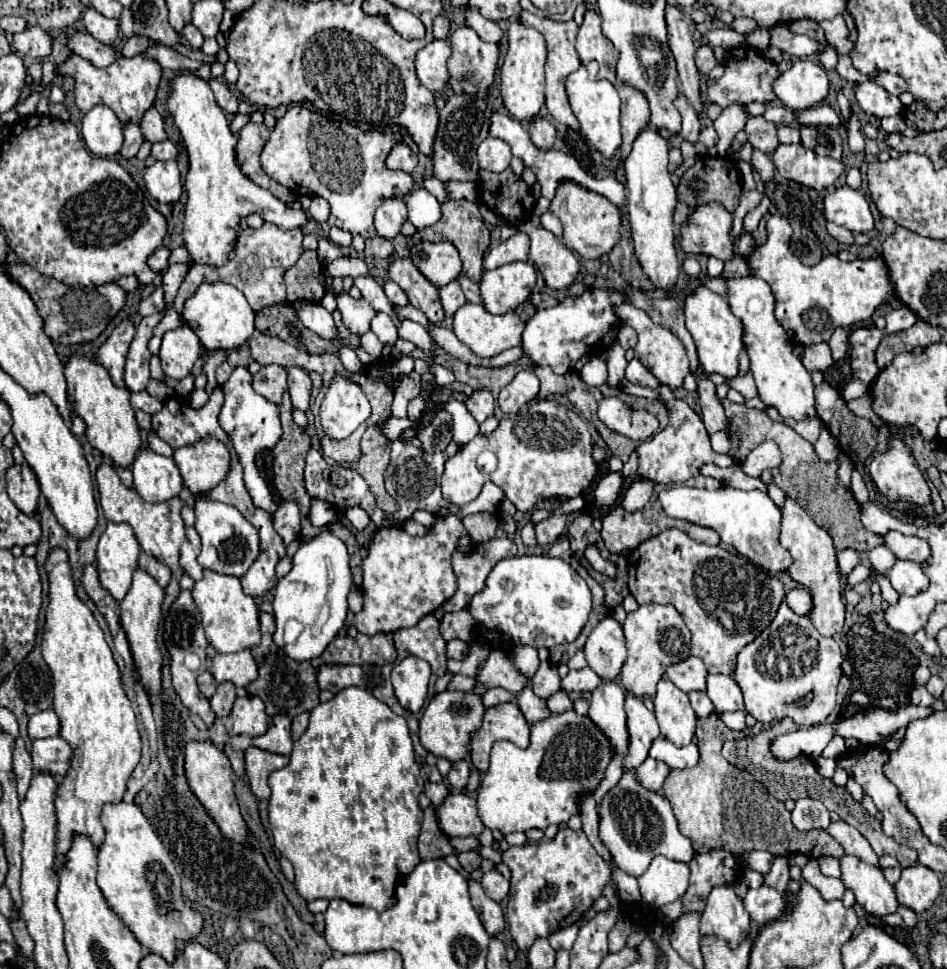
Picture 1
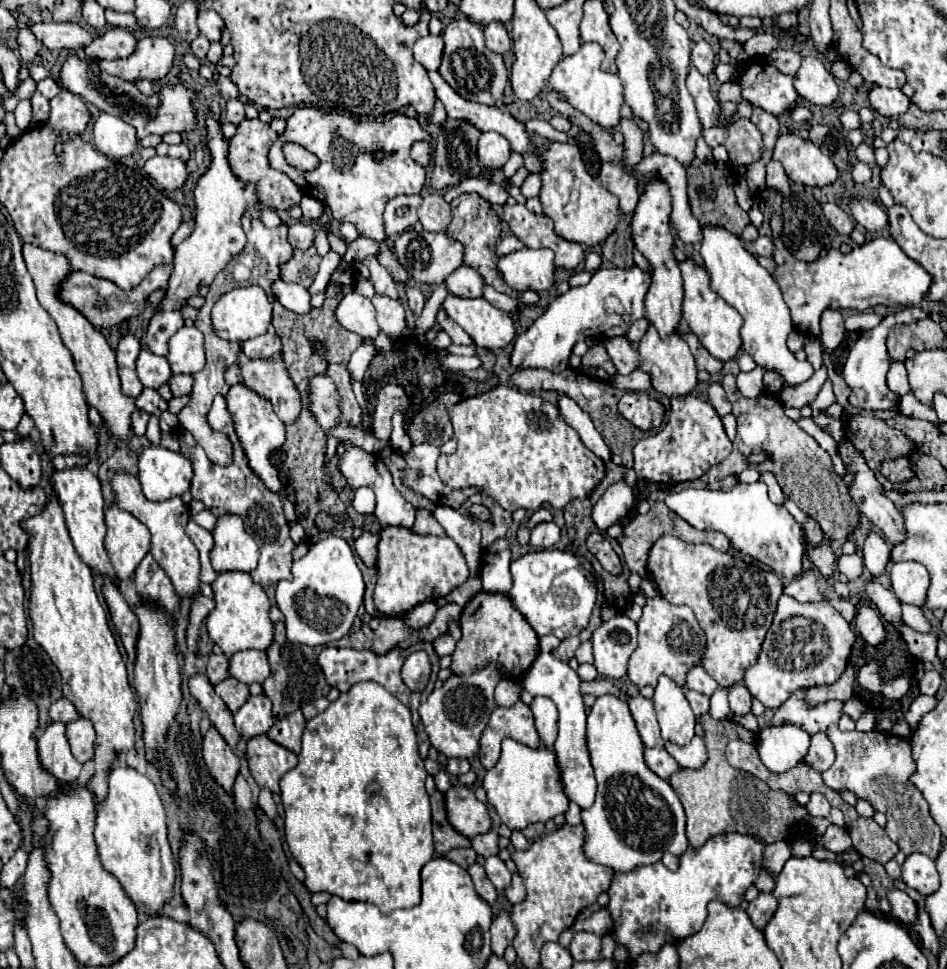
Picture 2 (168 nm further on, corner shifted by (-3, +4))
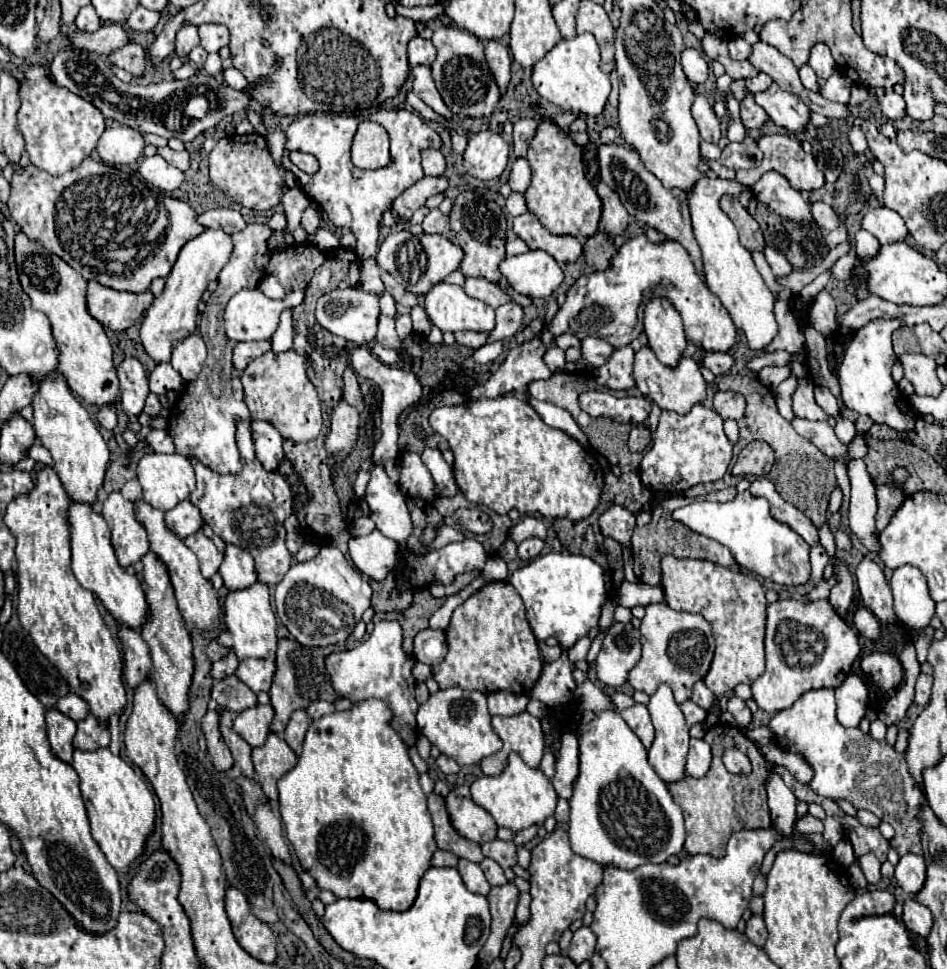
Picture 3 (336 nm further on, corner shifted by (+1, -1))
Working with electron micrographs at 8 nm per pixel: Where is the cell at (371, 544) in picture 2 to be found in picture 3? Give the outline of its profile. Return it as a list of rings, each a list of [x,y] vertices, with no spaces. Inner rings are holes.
[[[374,529],[370,535],[364,537],[352,537],[348,543],[350,557],[354,565],[368,577],[382,581],[396,565],[400,545],[386,535],[382,535],[378,529]]]

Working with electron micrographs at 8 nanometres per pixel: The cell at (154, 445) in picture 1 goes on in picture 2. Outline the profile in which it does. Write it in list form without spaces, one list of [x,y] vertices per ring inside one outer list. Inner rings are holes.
[[[150,416],[148,430],[146,430],[146,438],[148,438],[152,444],[158,444],[158,442],[160,442],[160,426],[158,426],[158,418],[156,418],[156,416]]]

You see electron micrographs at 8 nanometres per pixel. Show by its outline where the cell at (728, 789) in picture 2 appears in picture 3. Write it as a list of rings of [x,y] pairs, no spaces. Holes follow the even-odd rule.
[[[718,723],[714,727],[710,727],[704,735],[704,741],[712,747],[712,765],[710,771],[700,777],[684,777],[680,781],[668,783],[668,791],[674,797],[674,803],[678,803],[684,811],[684,819],[686,819],[686,853],[708,853],[714,857],[722,857],[726,843],[730,839],[733,832],[749,829],[768,829],[772,825],[770,821],[770,811],[766,805],[766,777],[768,777],[768,763],[762,757],[762,753],[756,749],[756,745],[744,735],[740,733],[740,729],[736,727],[726,727],[726,731],[730,733],[730,747],[732,739],[736,749],[742,749],[750,763],[752,763],[752,773],[748,775],[732,775],[726,771],[726,767],[722,765],[722,753],[726,751],[726,735],[724,735],[724,725]]]

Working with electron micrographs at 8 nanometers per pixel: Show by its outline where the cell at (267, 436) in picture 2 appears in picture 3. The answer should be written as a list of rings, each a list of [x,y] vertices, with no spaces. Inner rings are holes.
[[[252,421],[252,441],[256,447],[256,457],[266,471],[274,471],[284,457],[282,435],[268,421]]]

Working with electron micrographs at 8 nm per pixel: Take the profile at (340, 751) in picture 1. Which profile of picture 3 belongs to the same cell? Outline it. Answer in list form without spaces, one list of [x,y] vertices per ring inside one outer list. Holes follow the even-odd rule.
[[[378,699],[358,701],[348,711],[334,711],[316,719],[306,733],[296,767],[278,781],[278,793],[286,837],[302,869],[312,875],[318,889],[328,889],[336,897],[370,899],[382,911],[406,911],[416,901],[420,875],[430,867],[438,847],[426,807],[426,795],[418,781],[420,775],[398,731],[392,727],[392,719],[394,713],[390,713],[390,705]],[[344,821],[356,823],[366,835],[364,847],[358,851],[354,851],[354,843],[338,841],[338,823]]]

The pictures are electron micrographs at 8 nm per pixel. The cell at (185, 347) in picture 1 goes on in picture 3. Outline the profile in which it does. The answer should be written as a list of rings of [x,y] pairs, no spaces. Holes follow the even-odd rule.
[[[192,333],[190,337],[174,345],[172,359],[170,359],[172,367],[180,373],[184,381],[194,381],[204,361],[206,361],[206,345],[198,333]]]

